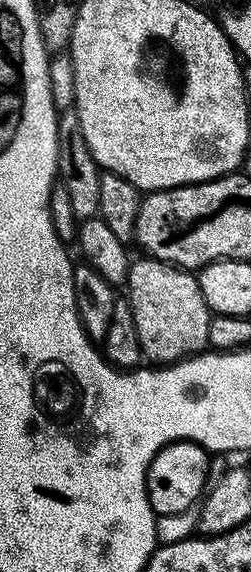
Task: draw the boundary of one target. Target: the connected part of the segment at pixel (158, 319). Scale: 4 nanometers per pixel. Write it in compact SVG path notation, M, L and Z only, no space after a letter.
M145 255L131 260L130 272L127 273L125 284L130 285L128 300L132 307L132 319L136 319L136 332L140 334L140 347L143 358L155 366L173 365L175 361L185 361L205 350L210 345L208 339L208 327L212 310L200 291L200 283L197 276L191 270L176 265L170 265L167 261L157 261L154 257Z

